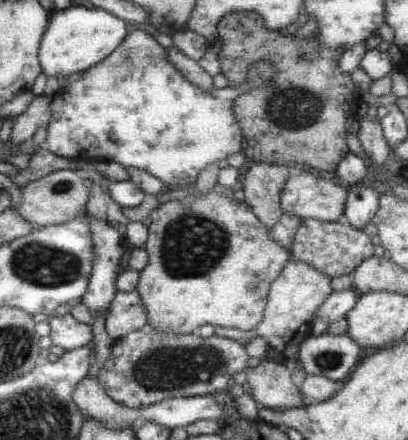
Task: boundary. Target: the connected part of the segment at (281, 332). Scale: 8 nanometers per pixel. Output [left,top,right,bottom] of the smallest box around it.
[229,258,334,366]

